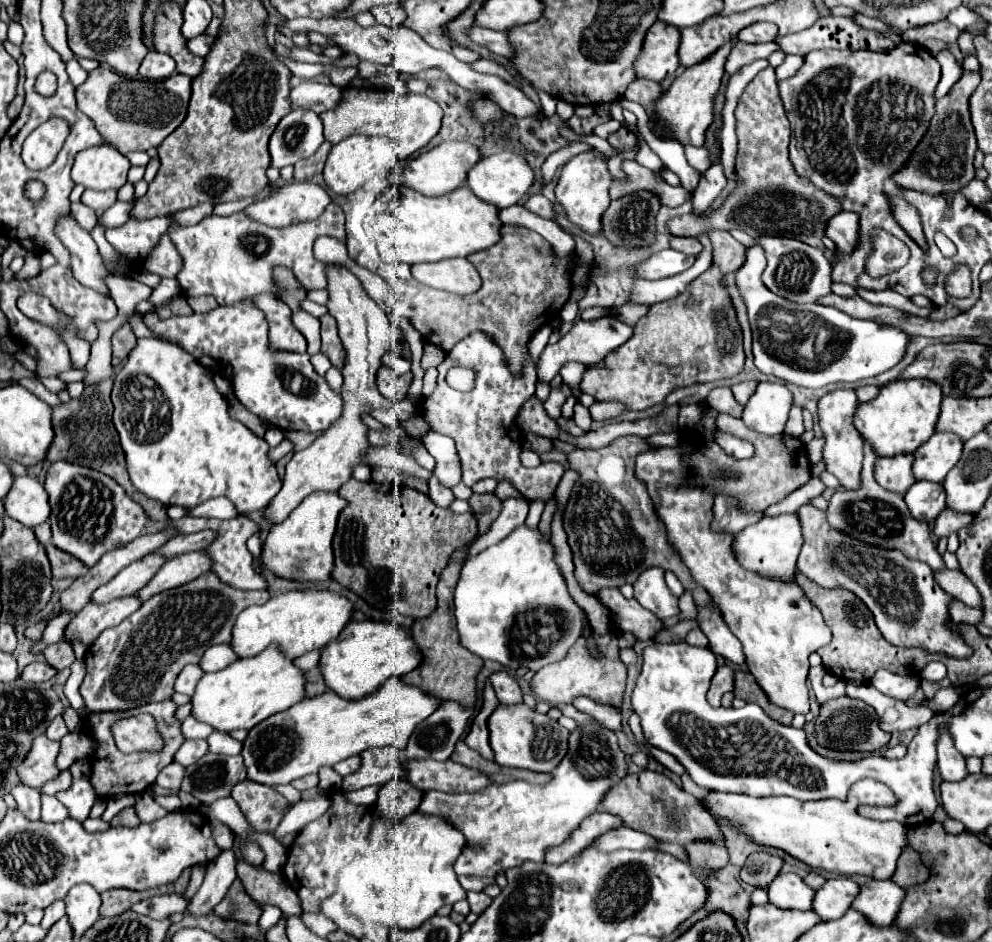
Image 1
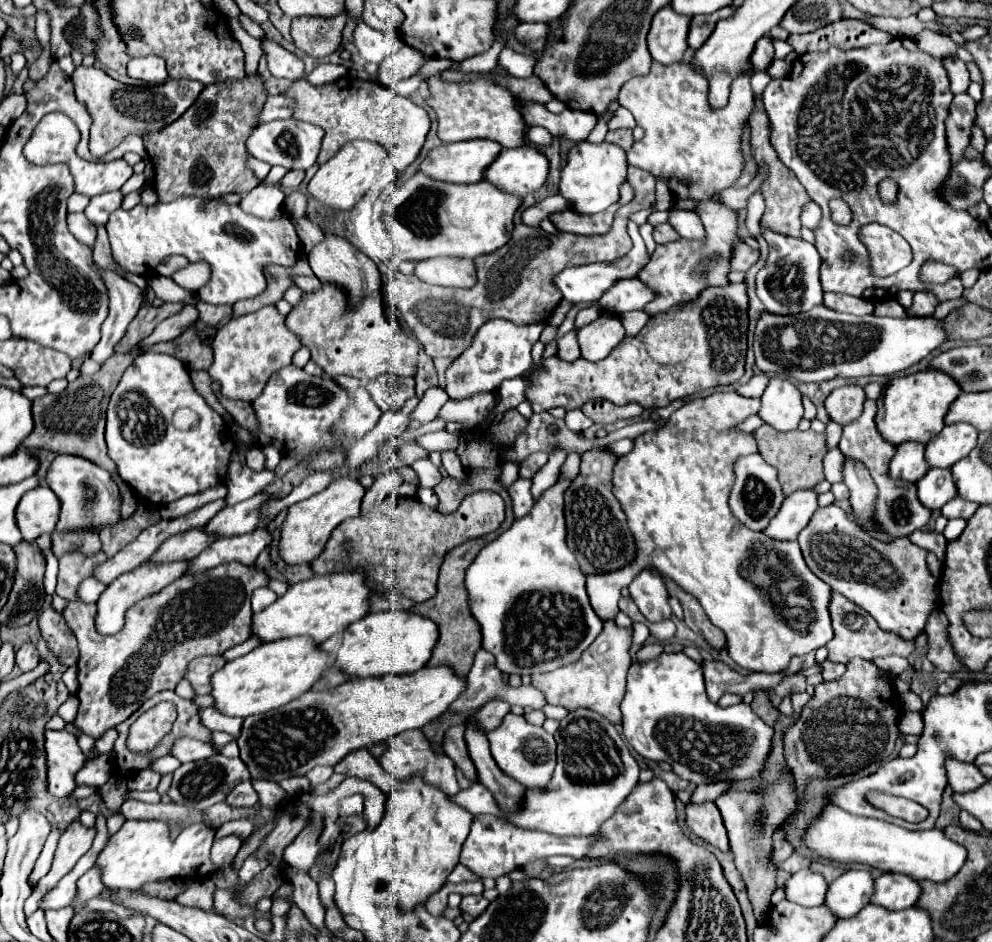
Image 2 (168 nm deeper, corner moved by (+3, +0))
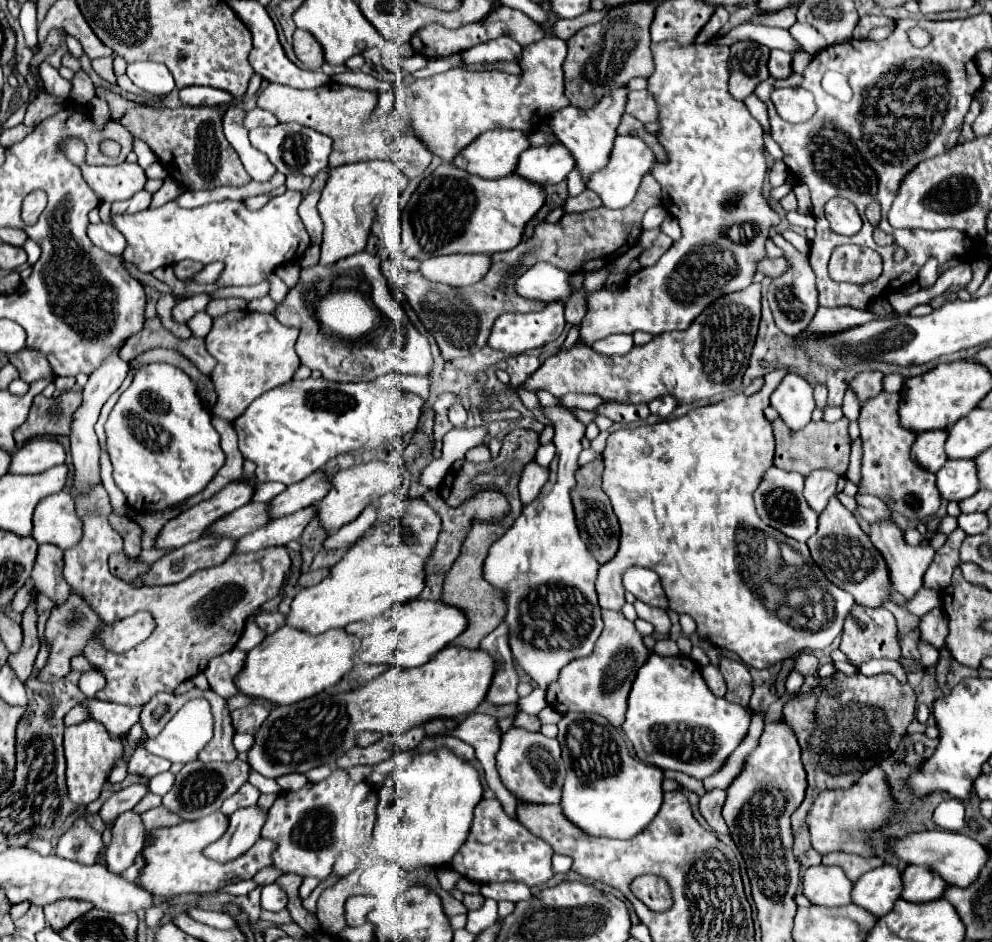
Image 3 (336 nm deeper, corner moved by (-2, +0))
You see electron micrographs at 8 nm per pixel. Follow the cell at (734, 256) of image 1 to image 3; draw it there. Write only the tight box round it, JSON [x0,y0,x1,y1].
[758,258,788,280]

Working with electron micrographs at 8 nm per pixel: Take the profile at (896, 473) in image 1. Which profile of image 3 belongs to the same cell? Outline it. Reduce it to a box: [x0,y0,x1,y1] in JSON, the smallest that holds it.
[912,430,948,472]

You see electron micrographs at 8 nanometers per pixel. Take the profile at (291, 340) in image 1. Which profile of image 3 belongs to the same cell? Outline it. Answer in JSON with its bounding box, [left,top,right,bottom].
[206,310,300,422]

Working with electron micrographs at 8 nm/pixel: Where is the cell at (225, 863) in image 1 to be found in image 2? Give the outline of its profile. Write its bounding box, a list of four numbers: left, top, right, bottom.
[211,836,241,872]

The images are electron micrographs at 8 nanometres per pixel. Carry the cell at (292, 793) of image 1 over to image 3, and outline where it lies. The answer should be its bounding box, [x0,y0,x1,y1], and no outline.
[248,772,280,794]

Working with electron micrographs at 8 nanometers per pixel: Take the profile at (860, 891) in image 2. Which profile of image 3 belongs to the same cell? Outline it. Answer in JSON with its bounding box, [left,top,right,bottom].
[852,866,902,916]

